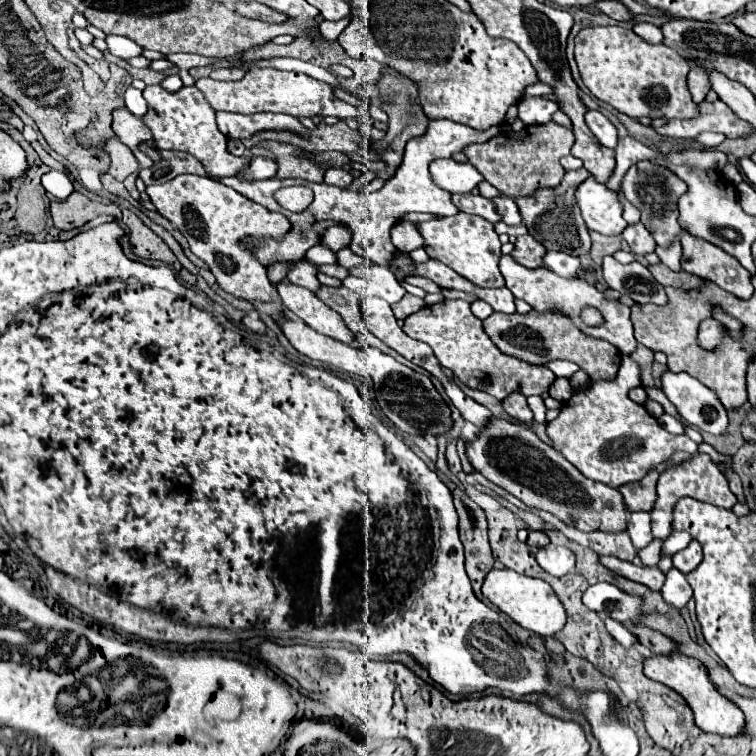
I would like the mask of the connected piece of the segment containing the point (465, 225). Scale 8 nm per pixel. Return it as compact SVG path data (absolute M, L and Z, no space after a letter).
M459 213L453 217L441 217L441 219L417 223L417 229L425 239L423 249L431 259L445 263L447 267L455 269L459 275L467 277L479 287L505 287L505 279L499 271L501 241L493 225L487 223L485 219L475 219L473 215Z

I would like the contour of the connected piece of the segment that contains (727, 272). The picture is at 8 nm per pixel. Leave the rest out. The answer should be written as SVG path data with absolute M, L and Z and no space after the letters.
M687 233L681 235L681 243L681 267L687 273L713 281L721 289L733 293L737 299L749 299L753 295L751 275L739 261L735 261L733 255Z

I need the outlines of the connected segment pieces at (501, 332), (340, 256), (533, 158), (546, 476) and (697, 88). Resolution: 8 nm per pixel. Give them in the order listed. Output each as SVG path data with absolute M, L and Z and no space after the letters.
M531 309L525 315L521 315L521 313L511 313L511 315L491 313L483 321L483 329L487 331L489 339L499 347L499 351L505 355L523 359L533 365L545 365L553 359L567 359L567 361L577 363L593 381L615 379L619 363L621 363L621 353L615 345L585 335L561 311L539 313L539 311Z
M341 249L341 251L337 253L337 263L343 265L345 269L353 269L353 267L365 263L365 259L359 257L359 255L355 255L351 249Z
M555 121L545 125L529 125L519 133L507 131L503 135L493 137L483 145L469 145L463 149L469 163L477 167L477 171L497 187L503 195L523 197L531 195L541 187L557 187L565 175L559 159L571 151L575 143L573 129L567 129Z
M491 417L477 433L475 441L465 443L465 453L475 471L521 499L527 507L549 511L563 523L585 533L627 529L629 511L623 495L613 487L583 477L559 451L543 443L527 425Z
M693 67L689 71L689 75L687 75L687 87L691 91L691 99L695 103L701 103L705 99L705 95L709 93L709 89L711 89L709 83L707 83L707 73L697 69L697 67Z

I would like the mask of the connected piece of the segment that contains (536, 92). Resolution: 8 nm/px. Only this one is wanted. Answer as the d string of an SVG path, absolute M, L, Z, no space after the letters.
M538 81L529 86L529 89L525 89L523 96L546 96L548 94L553 94L553 89L549 85Z

